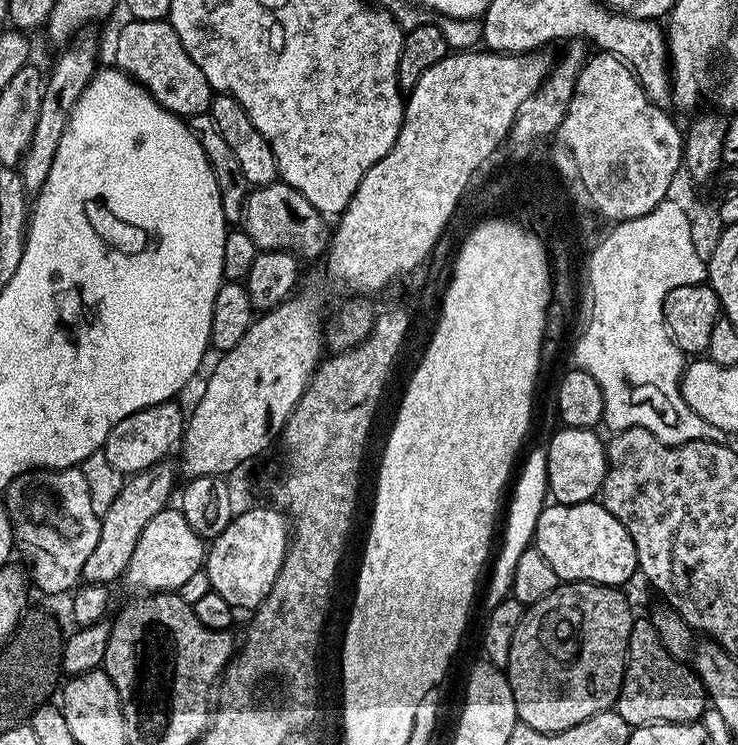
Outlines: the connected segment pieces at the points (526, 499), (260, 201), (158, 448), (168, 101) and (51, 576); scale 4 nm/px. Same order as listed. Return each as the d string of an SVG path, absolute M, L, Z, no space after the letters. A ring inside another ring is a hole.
M540 442L540 445L529 454L510 500L502 548L496 558L486 594L485 607L487 609L492 609L498 602L507 599L511 593L515 567L522 554L535 539L537 520L541 516L541 510L547 505L548 495L548 449L545 443Z
M283 182L253 187L249 191L248 201L244 203L242 230L248 235L250 242L254 242L254 246L262 252L294 252L297 257L305 261L306 259L319 261L327 253L330 239L329 225L327 228L324 223L326 220L321 212L314 206L310 206L310 202L306 202L306 198L302 198L302 194L294 190L294 186Z
M176 402L167 404L155 404L149 408L143 408L140 412L130 414L130 418L122 418L114 430L106 438L102 451L107 462L123 474L135 474L144 472L147 468L161 463L168 451L175 449L181 443L186 423L185 413L180 413Z
M129 19L127 23L116 36L115 67L148 89L148 93L167 112L172 112L175 116L191 118L208 112L214 95L210 82L206 82L206 74L198 70L194 58L186 54L186 46L182 46L178 34L167 19Z
M79 467L74 468L58 468L49 470L47 468L38 468L30 472L23 472L20 476L16 476L8 484L8 489L2 494L3 507L8 509L8 517L12 520L12 534L15 543L18 545L18 552L28 559L27 567L30 569L30 580L40 592L45 592L48 596L56 596L59 592L71 593L73 589L81 583L82 580L82 566L86 566L86 558L90 558L94 546L98 546L98 534L100 533L100 517L96 516L93 507L90 506L90 489L86 484L86 478L83 477Z

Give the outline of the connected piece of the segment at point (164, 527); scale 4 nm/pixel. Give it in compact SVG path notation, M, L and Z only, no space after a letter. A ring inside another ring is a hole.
M169 506L146 522L146 530L142 530L142 538L138 538L134 554L130 554L126 581L144 594L176 592L195 578L196 571L199 573L205 567L205 553L205 541L190 530L190 522L186 522L179 507Z

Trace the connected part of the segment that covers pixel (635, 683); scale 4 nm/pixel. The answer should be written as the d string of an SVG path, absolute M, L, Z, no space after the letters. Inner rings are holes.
M633 619L628 639L628 659L624 661L624 681L614 710L629 726L642 724L695 724L706 709L706 693L700 677L687 663L675 660L662 646L651 619Z

